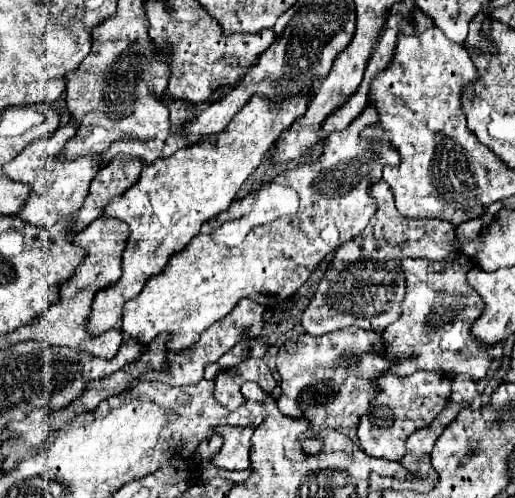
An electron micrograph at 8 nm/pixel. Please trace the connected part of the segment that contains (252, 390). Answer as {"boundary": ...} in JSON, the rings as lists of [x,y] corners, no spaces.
{"boundary":[[[244,382],[244,384],[242,384],[242,394],[244,394],[246,398],[252,396],[252,400],[254,400],[254,398],[260,398],[260,400],[268,398],[266,392],[264,392],[256,382]]]}

